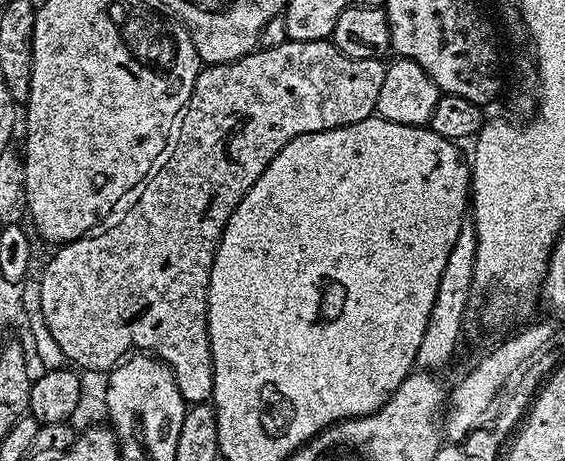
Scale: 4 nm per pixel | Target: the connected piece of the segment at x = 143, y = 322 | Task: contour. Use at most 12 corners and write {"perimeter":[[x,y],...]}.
{"perimeter":[[330,40],[199,69],[172,156],[37,279],[67,363],[214,397],[214,249],[296,136],[378,109]]}

